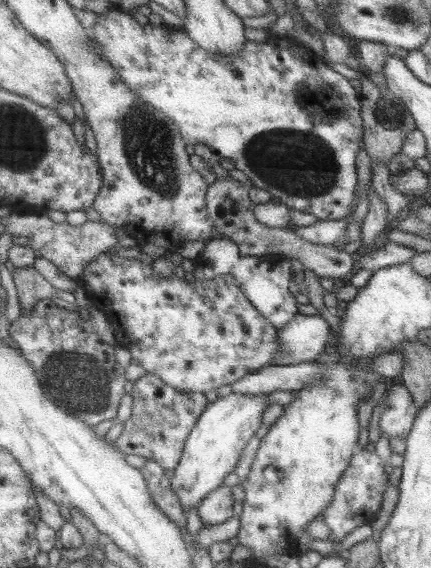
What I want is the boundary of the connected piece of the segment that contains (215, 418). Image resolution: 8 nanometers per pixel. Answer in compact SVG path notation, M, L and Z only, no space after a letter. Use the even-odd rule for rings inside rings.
M233 392L210 403L189 437L184 457L180 466L174 470L175 476L172 478L174 491L179 495L186 512L200 507L211 493L225 485L229 474L237 470L237 464L241 462L241 450L261 426L261 412L270 405L267 404L265 395L268 394Z

